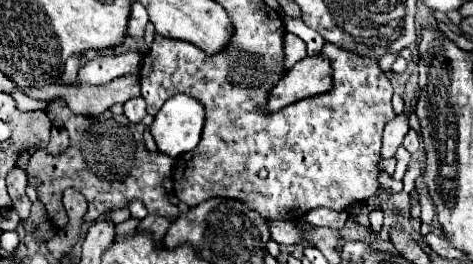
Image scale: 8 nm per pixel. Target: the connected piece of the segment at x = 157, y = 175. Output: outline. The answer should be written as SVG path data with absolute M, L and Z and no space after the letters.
M54 99L48 105L48 117L54 125L66 125L70 145L60 155L52 155L46 149L36 151L30 157L26 173L42 179L42 185L36 189L38 199L46 205L48 217L56 227L64 227L66 223L62 191L68 187L78 189L86 197L86 221L94 221L106 211L126 207L132 199L144 201L148 213L160 213L172 221L178 217L180 211L170 203L162 185L162 181L172 175L174 159L160 151L146 149L142 141L142 133L146 129L144 123L132 123L124 115L112 115L112 111L104 111L98 117L76 115L68 109L68 105L62 99Z

